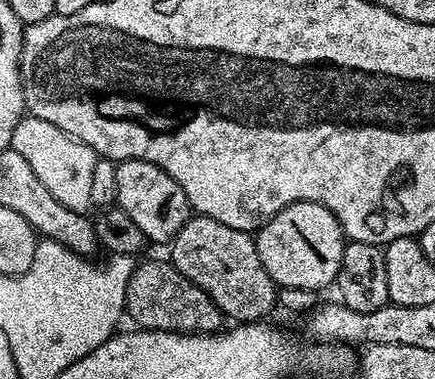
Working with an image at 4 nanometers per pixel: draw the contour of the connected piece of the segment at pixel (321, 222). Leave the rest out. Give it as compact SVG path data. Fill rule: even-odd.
M300 200L269 217L266 224L261 225L255 233L259 262L263 262L263 270L272 278L273 283L281 288L311 288L322 290L336 281L339 274L339 262L343 258L343 250L347 243L345 231L339 226L335 214L321 204L310 200Z

